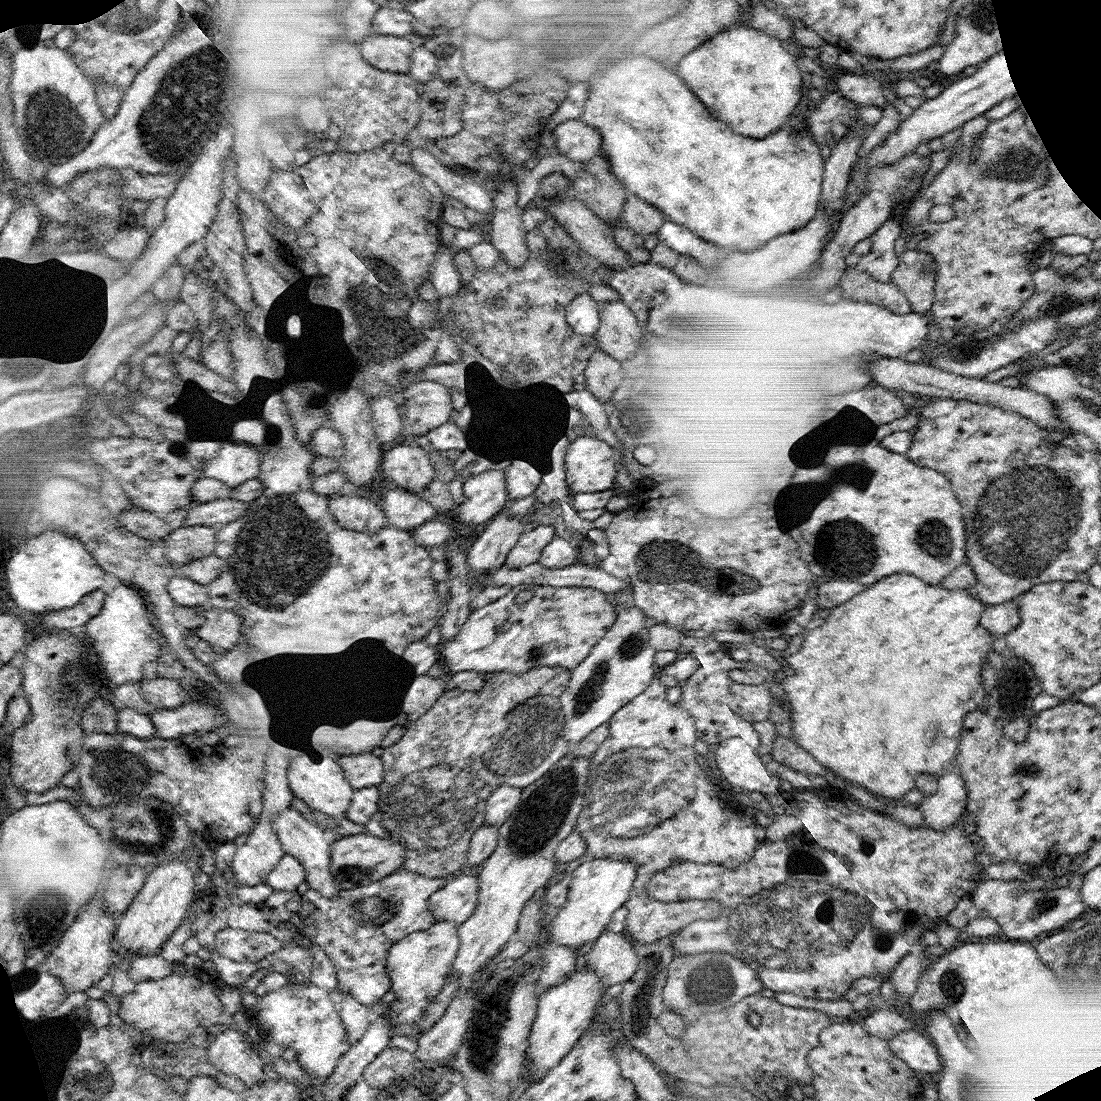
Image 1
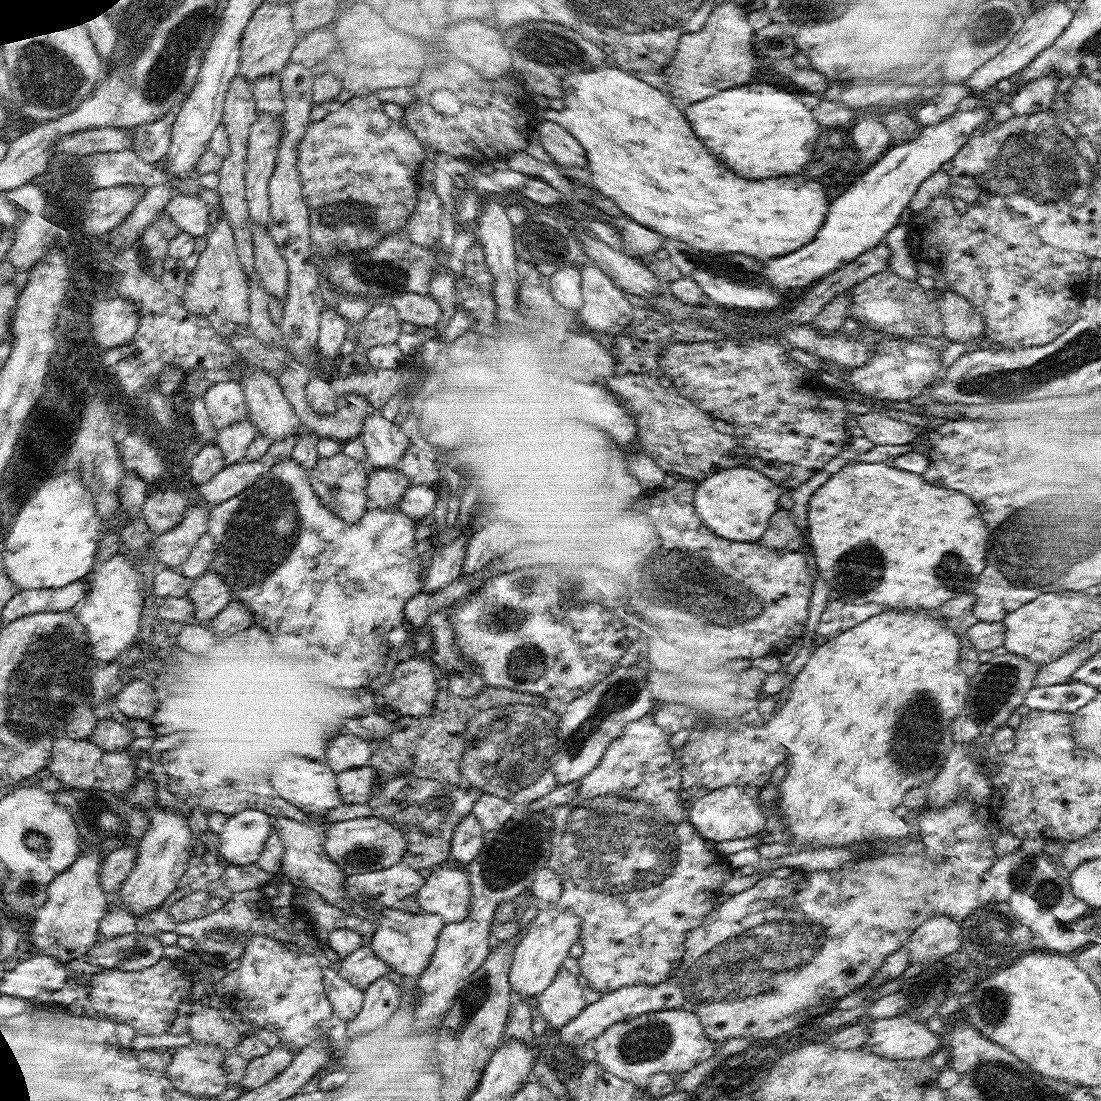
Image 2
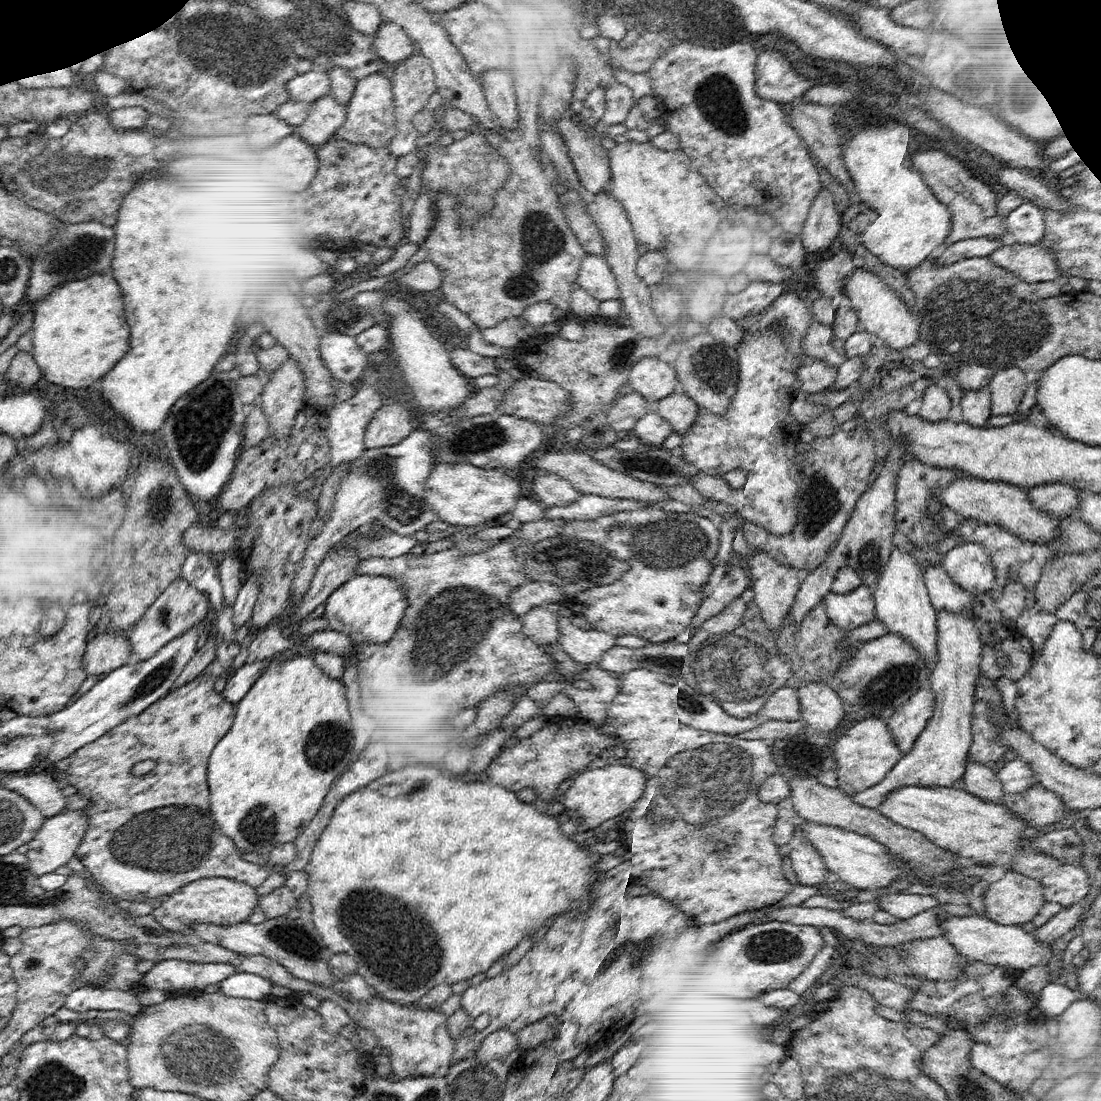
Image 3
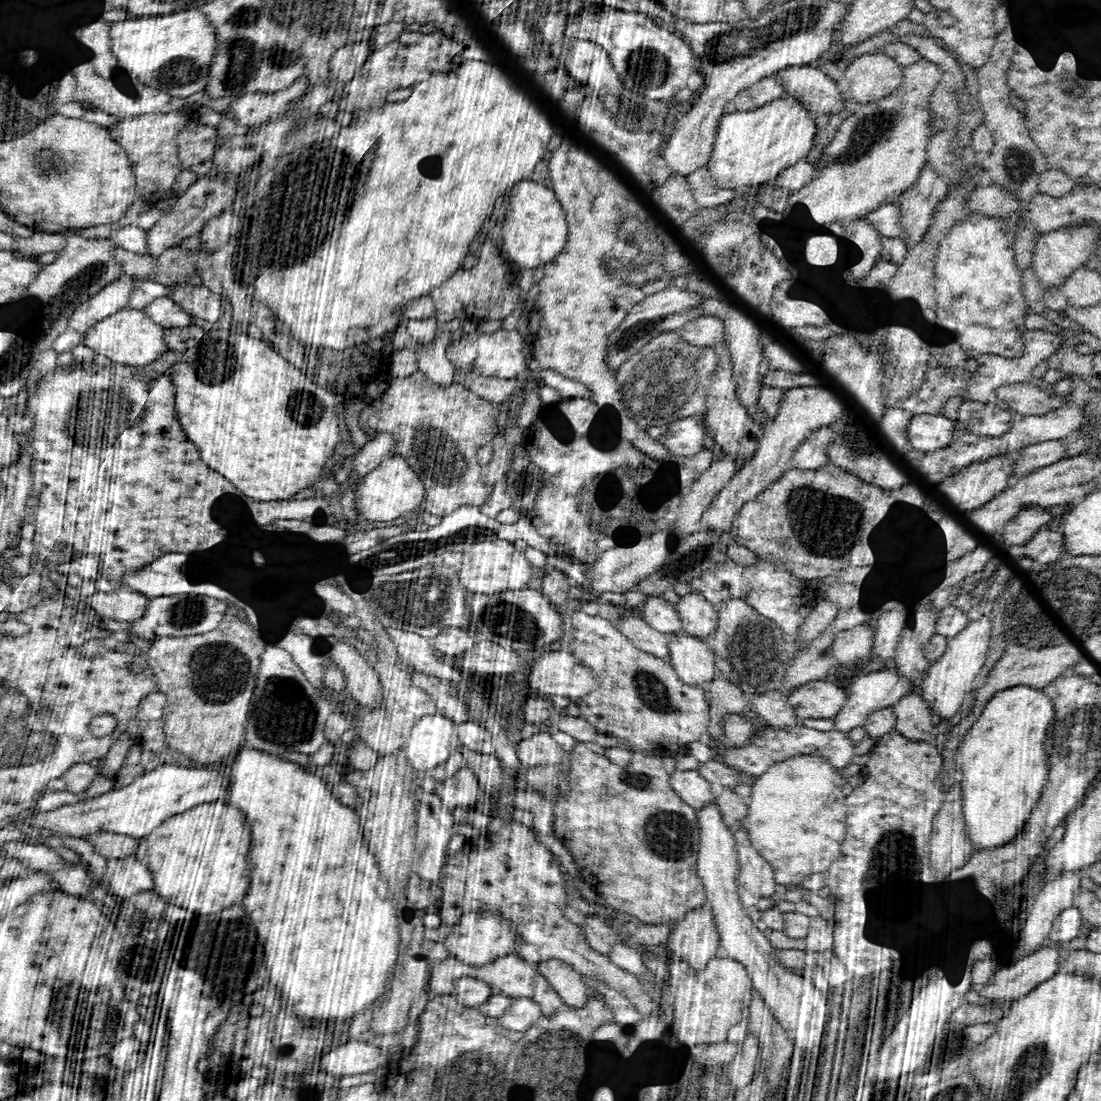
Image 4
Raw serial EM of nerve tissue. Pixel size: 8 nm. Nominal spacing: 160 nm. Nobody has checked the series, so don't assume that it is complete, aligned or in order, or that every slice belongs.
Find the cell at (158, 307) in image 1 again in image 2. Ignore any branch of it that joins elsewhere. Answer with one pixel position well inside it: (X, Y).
(114, 321)

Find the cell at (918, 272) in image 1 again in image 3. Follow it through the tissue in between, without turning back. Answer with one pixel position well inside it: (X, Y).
(105, 653)

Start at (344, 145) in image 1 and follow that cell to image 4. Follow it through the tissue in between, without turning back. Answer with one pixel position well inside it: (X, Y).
(563, 978)

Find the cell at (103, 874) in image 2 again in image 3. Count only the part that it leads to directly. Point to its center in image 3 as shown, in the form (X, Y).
(1059, 499)

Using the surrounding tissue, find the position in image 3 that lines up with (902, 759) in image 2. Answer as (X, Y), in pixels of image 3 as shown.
(414, 951)

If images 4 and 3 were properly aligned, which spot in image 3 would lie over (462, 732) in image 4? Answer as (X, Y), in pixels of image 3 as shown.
(368, 348)

